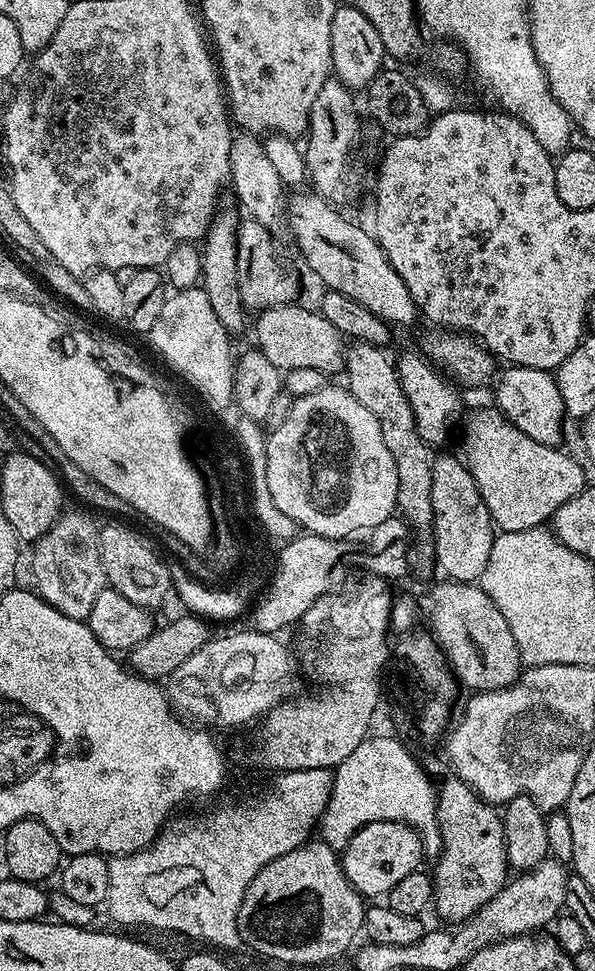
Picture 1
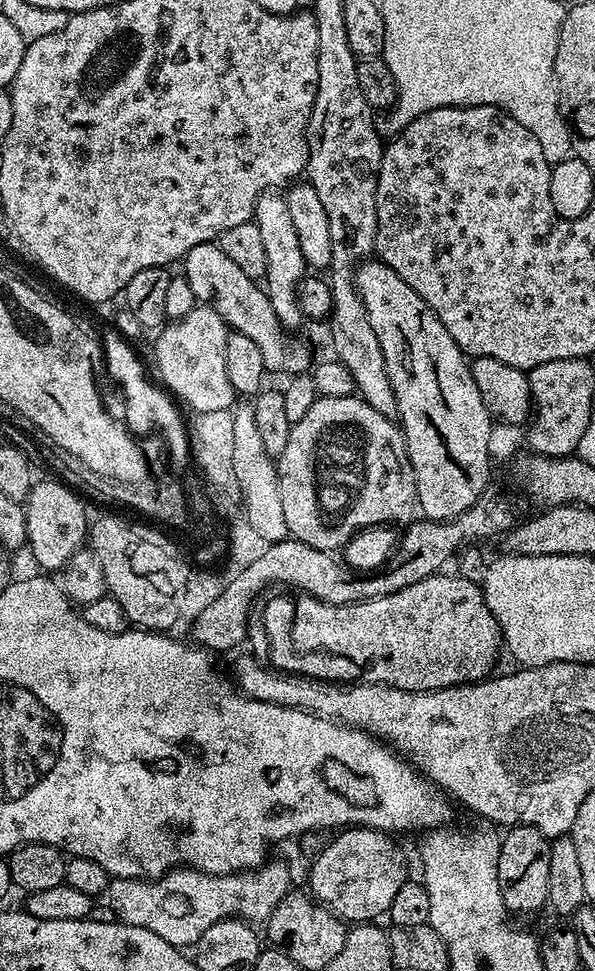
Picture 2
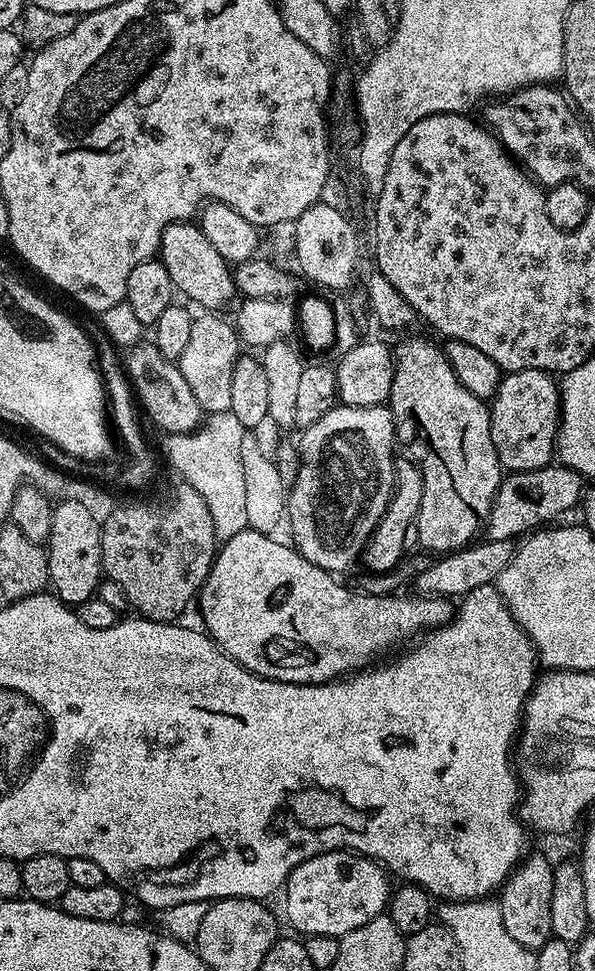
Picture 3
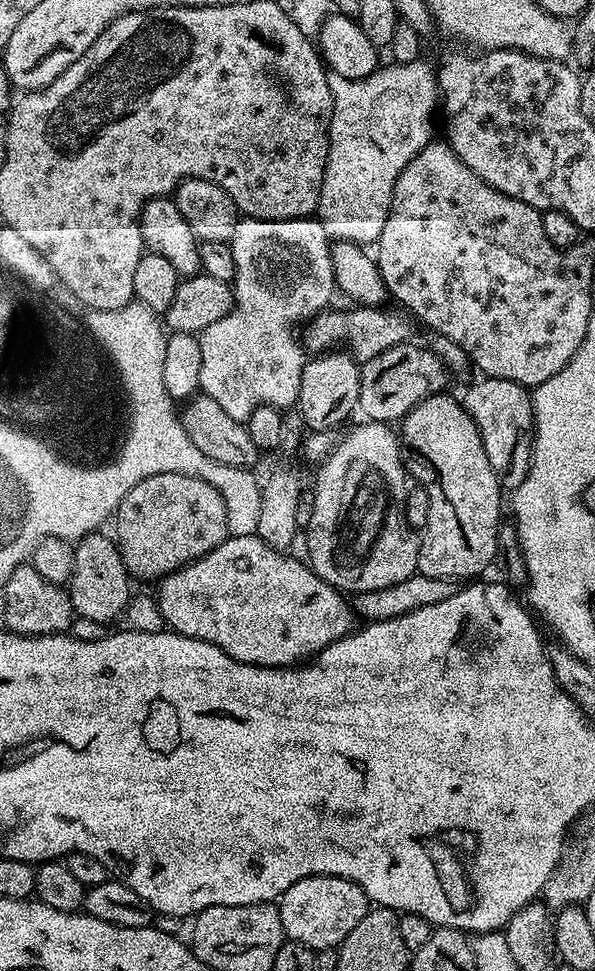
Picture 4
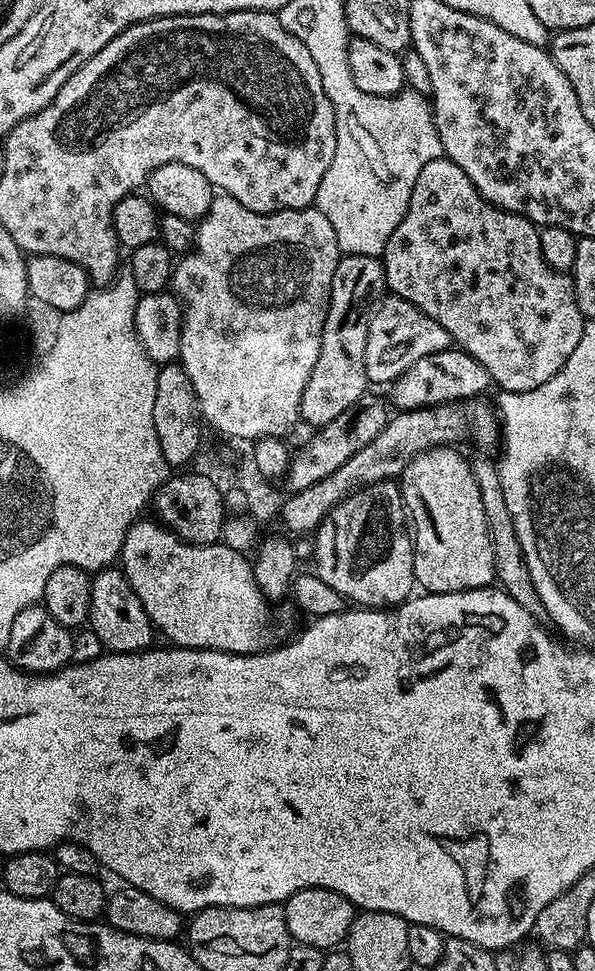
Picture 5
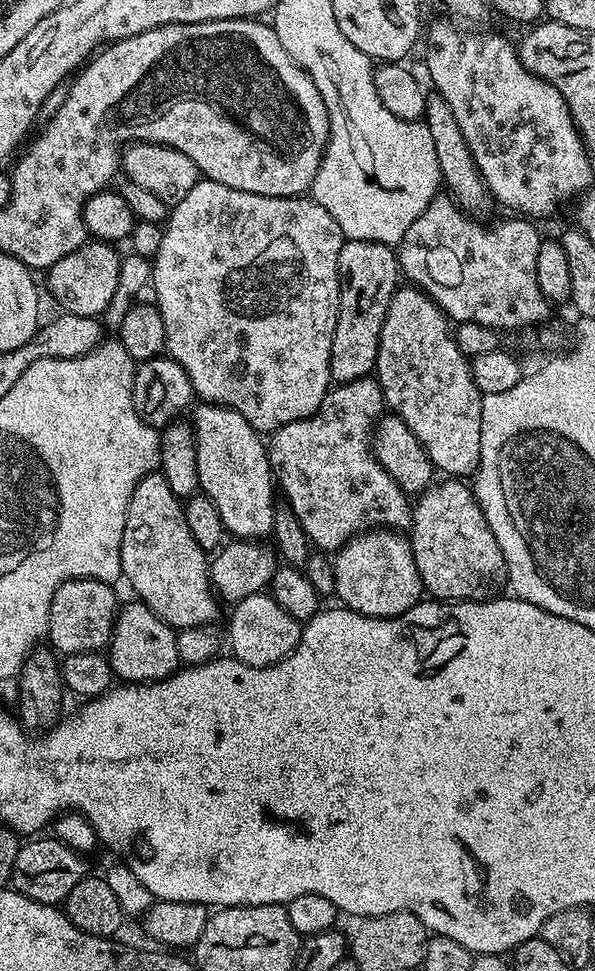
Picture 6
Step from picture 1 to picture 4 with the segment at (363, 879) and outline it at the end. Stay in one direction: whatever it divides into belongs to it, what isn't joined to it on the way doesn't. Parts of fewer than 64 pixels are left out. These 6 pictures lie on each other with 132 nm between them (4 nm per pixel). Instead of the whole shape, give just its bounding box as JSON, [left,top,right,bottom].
[278,876,370,950]

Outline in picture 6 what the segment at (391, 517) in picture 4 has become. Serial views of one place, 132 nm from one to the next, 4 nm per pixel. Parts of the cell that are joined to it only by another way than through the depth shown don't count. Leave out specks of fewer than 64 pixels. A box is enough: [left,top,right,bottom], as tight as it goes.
[332,528,422,616]

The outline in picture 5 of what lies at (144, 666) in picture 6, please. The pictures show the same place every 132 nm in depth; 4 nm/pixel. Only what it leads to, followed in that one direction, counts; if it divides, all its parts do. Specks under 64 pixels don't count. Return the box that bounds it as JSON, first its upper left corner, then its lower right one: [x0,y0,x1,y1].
[88,566,154,652]

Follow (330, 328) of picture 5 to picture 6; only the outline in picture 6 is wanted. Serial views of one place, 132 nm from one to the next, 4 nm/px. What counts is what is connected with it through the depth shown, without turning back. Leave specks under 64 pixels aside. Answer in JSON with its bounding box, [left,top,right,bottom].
[331,240,400,383]

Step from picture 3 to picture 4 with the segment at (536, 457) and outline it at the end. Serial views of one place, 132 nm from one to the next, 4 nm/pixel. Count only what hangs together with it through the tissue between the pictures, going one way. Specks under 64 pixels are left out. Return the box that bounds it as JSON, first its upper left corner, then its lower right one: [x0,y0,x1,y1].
[462,378,532,490]

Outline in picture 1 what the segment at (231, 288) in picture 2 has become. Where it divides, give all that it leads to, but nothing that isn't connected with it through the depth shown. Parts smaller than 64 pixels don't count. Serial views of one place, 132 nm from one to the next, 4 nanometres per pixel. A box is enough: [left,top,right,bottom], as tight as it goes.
[254,303,346,373]

